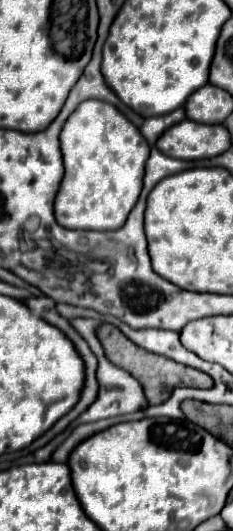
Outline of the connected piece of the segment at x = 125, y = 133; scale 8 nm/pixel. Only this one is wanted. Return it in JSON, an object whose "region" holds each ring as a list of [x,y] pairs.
{"region":[[[85,100],[67,118],[61,130],[61,154],[63,154],[63,180],[55,196],[55,220],[63,228],[79,230],[117,230],[133,210],[141,188],[145,162],[149,158],[149,144],[135,124],[131,124],[115,106],[101,100]]]}

